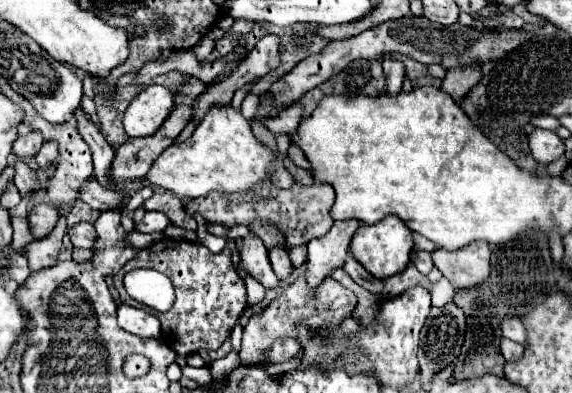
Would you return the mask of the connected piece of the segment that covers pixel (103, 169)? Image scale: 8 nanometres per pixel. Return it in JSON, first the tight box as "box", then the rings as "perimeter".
{"box":[75,108,129,202],"perimeter":[[[81,108],[75,112],[75,118],[79,122],[79,134],[83,136],[83,140],[89,144],[89,148],[93,152],[95,178],[97,178],[97,182],[99,184],[105,184],[105,188],[111,188],[113,192],[117,192],[117,196],[121,196],[121,202],[125,202],[129,198],[129,192],[125,190],[123,184],[115,182],[113,176],[111,176],[115,150],[107,144],[107,140],[103,138],[103,134],[95,128],[95,124],[87,118],[87,114]]]}

